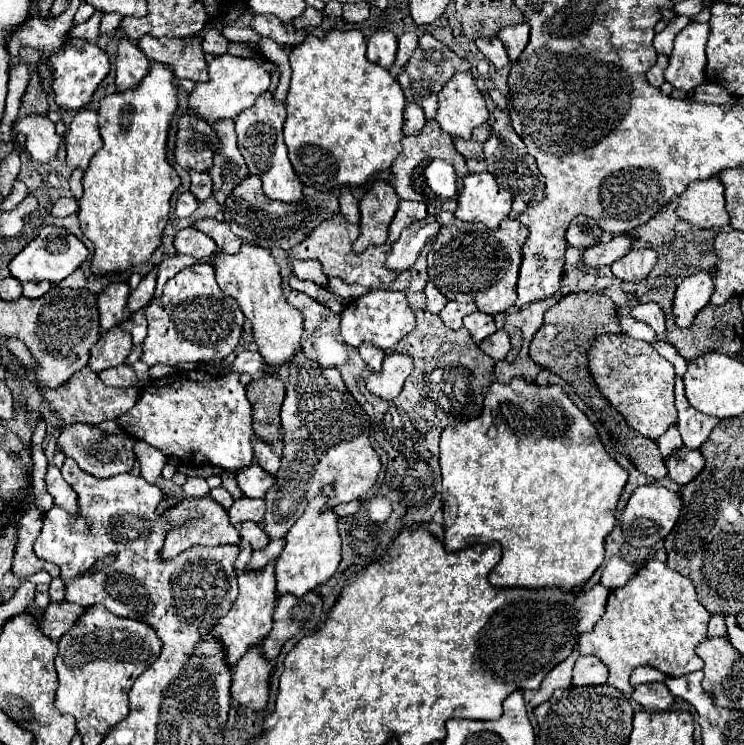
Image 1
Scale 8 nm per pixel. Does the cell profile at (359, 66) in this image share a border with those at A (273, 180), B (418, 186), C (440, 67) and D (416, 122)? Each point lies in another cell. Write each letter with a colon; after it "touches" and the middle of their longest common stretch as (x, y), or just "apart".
A: touches (286, 146)
B: touches (398, 154)
C: touches (401, 88)
D: touches (403, 121)

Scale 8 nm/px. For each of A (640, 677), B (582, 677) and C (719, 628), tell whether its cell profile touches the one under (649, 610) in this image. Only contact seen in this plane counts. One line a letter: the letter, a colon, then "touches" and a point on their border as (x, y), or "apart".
A: touches (647, 666)
B: touches (600, 661)
C: touches (707, 626)

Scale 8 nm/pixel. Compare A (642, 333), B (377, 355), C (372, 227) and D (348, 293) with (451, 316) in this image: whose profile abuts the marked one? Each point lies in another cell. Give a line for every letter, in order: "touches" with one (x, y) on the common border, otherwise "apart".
A: apart
B: apart
C: apart
D: apart

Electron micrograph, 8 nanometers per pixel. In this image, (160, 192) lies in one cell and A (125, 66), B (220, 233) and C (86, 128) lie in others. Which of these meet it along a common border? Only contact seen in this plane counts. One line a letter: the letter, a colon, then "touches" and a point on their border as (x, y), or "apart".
A: touches (140, 81)
B: apart
C: touches (100, 137)

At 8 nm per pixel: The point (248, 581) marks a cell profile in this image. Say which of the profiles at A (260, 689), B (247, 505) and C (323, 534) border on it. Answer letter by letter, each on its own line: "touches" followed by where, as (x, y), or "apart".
A: touches (244, 654)
B: apart
C: touches (275, 580)

